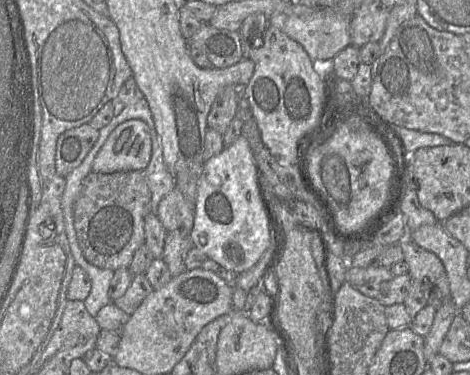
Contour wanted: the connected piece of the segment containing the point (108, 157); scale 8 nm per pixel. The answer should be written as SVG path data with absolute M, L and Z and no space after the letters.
M128 120L111 132L93 162L93 172L143 171L151 158L149 128L142 120Z

